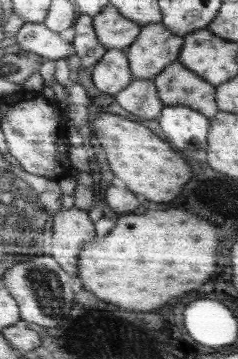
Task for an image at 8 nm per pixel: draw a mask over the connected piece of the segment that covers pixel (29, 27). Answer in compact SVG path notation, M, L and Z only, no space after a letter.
M26 21L16 35L16 43L22 50L48 60L66 59L75 53L72 43L60 38L59 32L50 31L43 22Z

